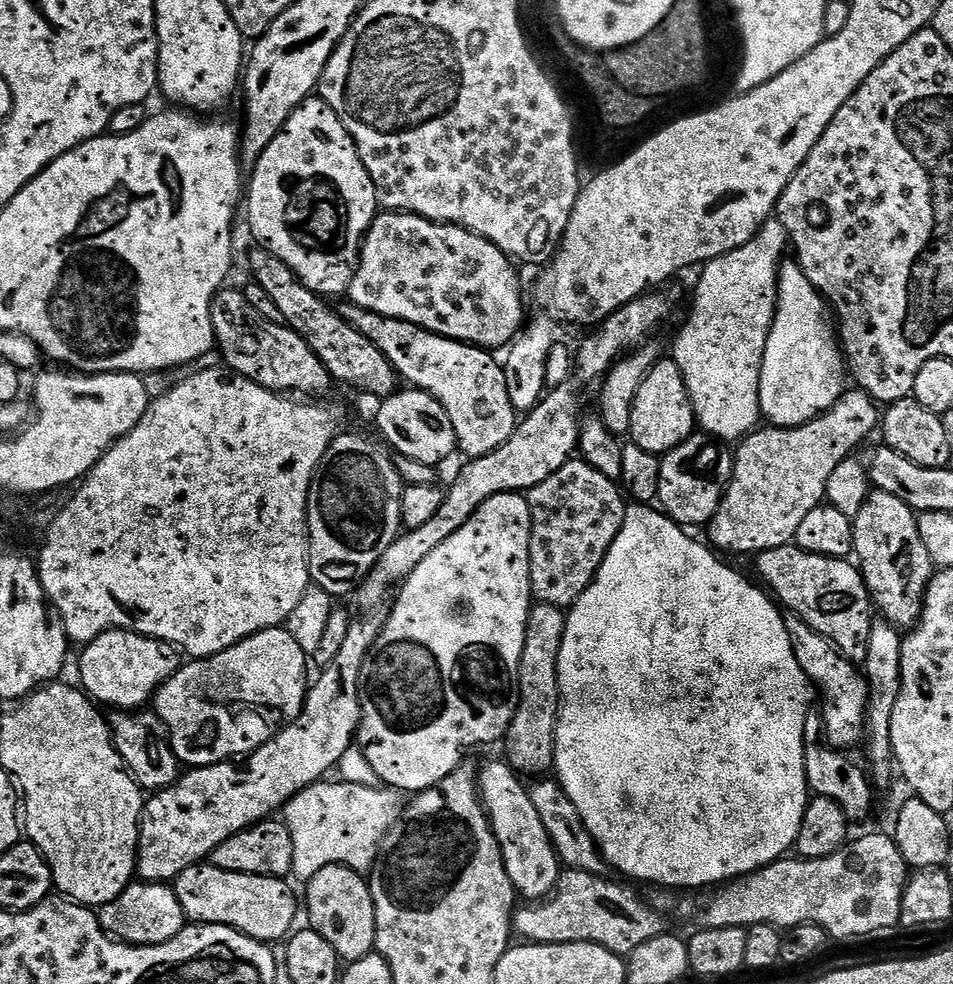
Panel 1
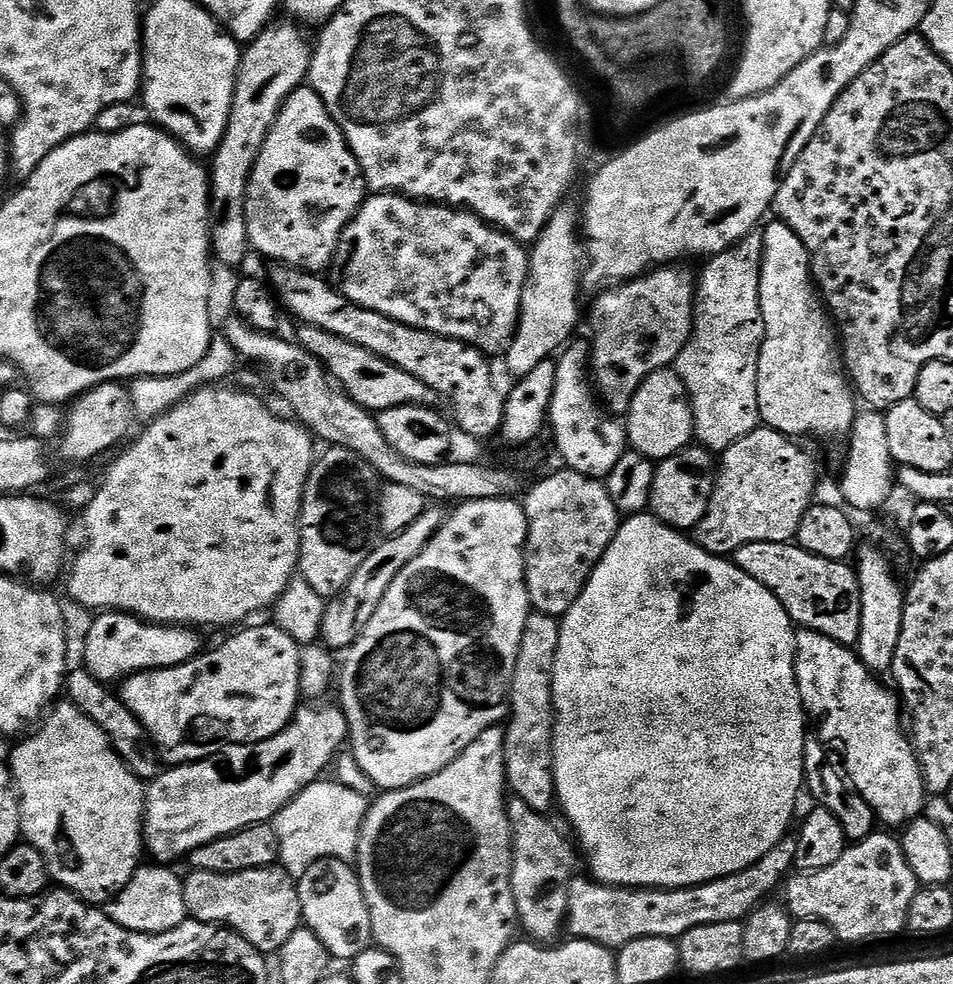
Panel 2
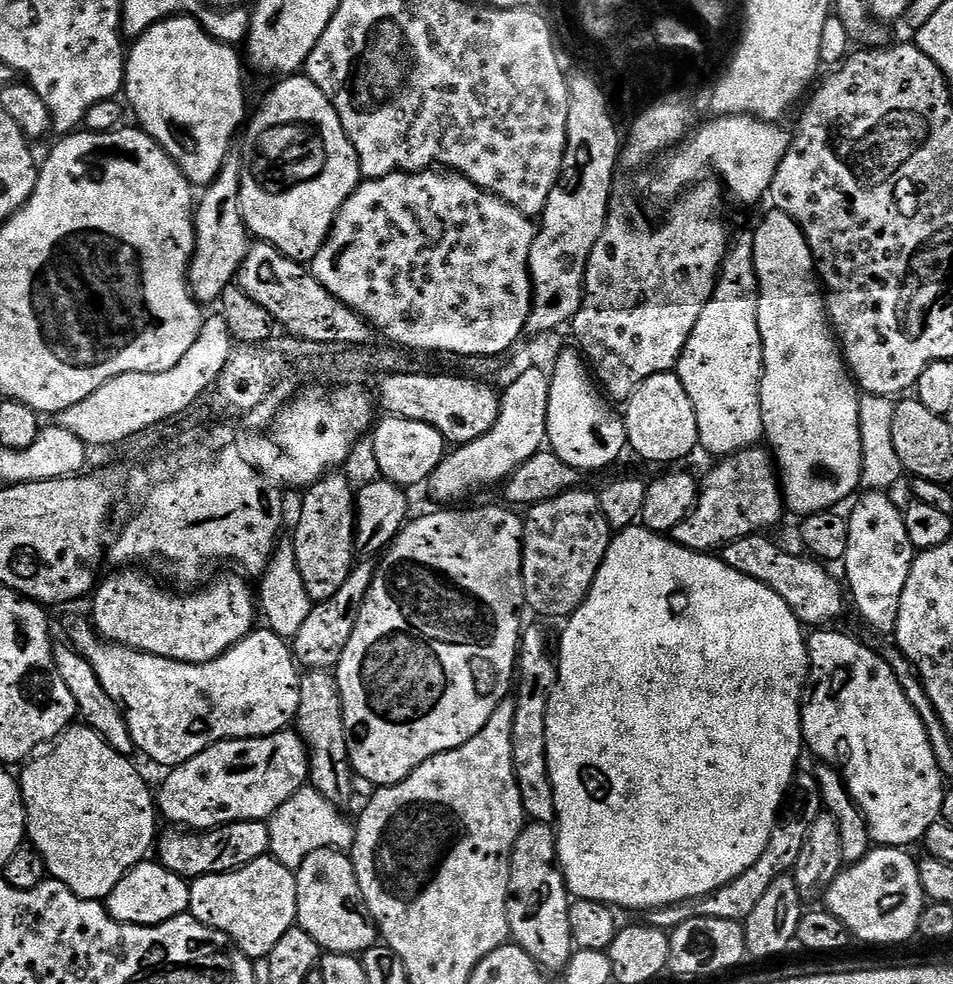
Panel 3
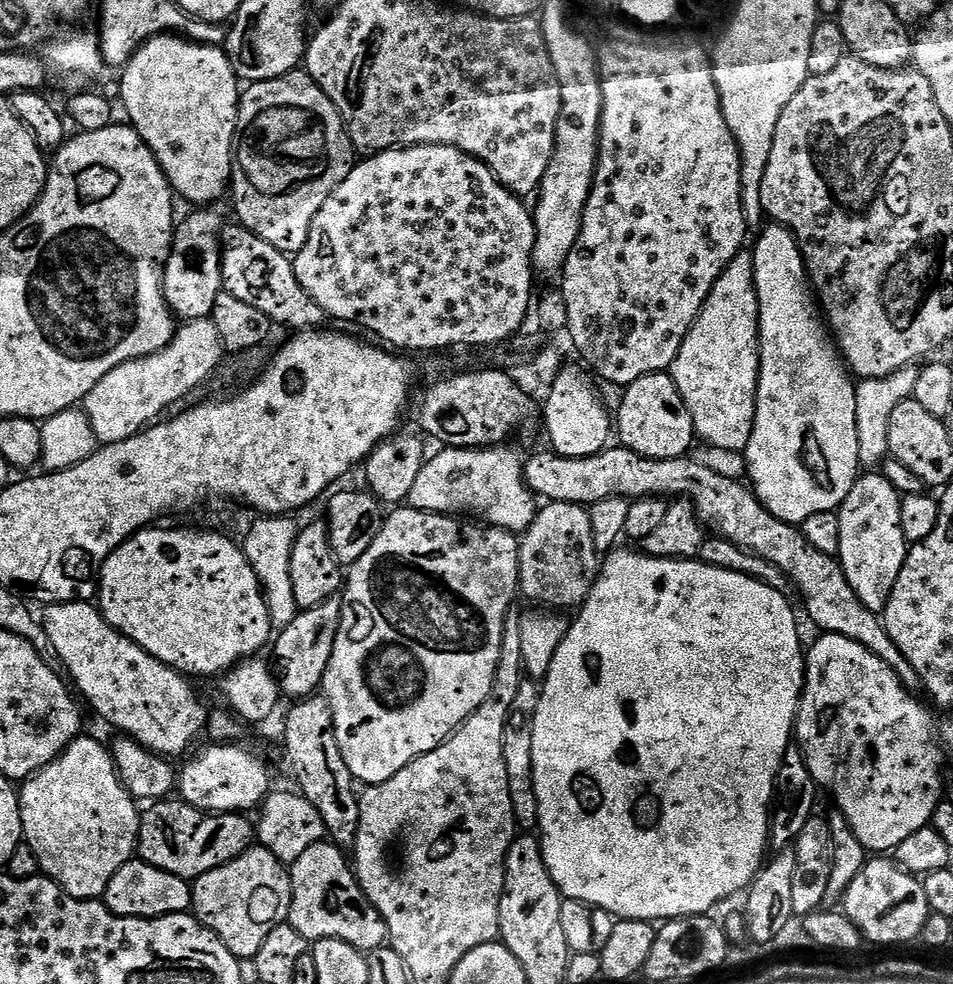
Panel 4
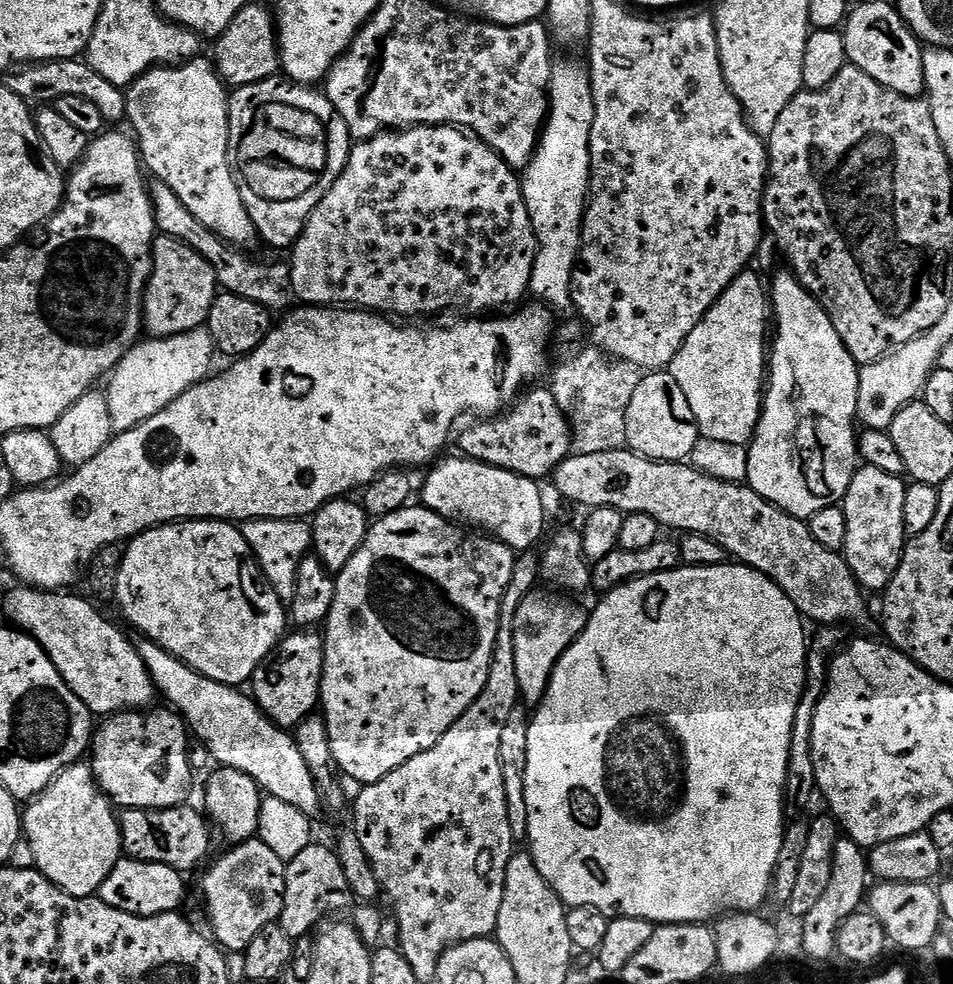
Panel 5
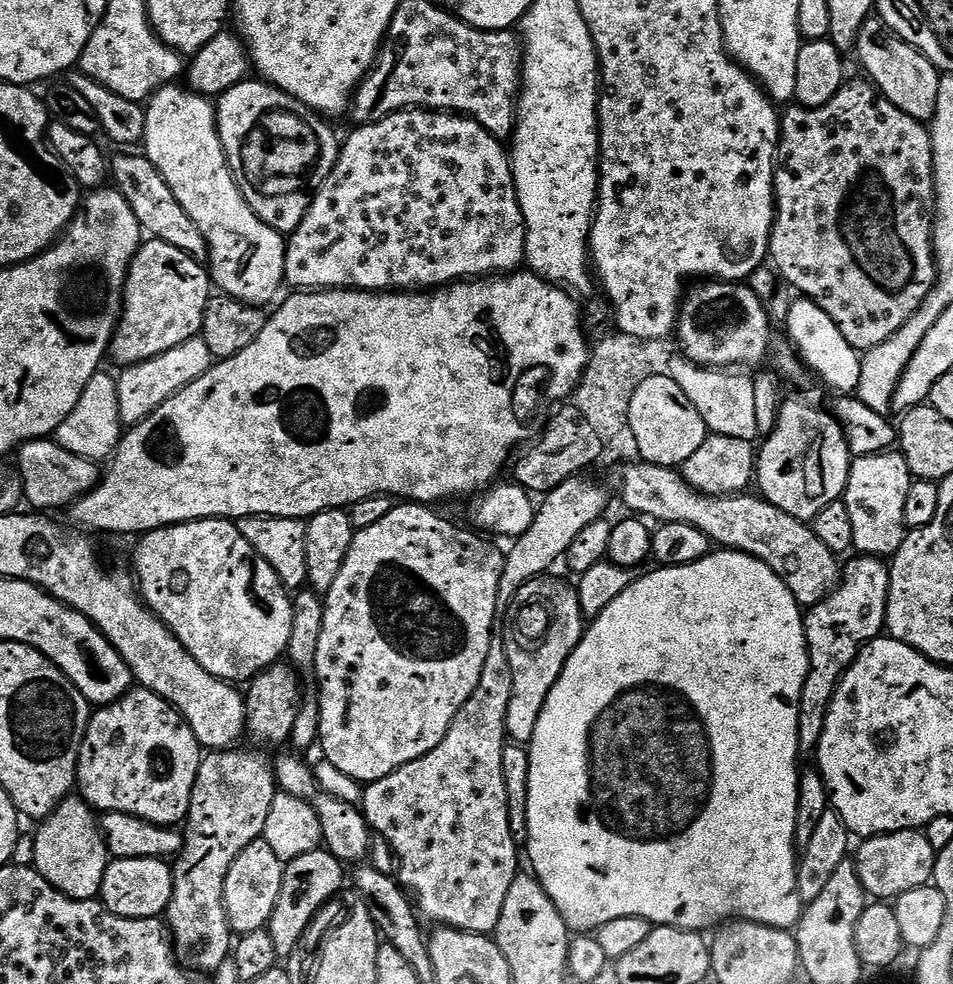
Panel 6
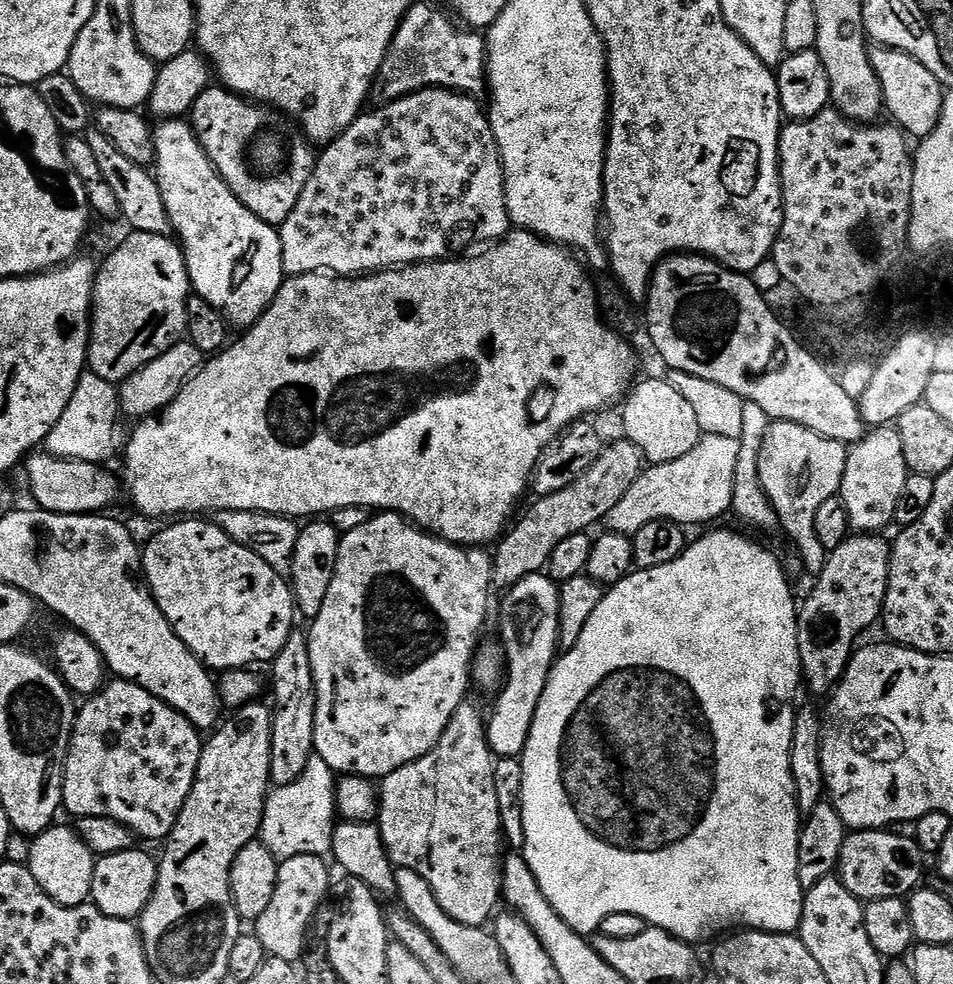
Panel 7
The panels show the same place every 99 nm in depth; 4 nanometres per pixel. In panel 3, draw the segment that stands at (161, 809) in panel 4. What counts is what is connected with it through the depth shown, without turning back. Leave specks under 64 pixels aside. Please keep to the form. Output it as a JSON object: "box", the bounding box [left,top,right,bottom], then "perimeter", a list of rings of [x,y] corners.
{"box":[158,820,270,878],"perimeter":[[[243,820],[200,831],[168,831],[172,832],[165,836],[163,833],[158,840],[159,863],[164,864],[166,870],[185,878],[233,872],[270,852],[270,830],[263,820]]]}

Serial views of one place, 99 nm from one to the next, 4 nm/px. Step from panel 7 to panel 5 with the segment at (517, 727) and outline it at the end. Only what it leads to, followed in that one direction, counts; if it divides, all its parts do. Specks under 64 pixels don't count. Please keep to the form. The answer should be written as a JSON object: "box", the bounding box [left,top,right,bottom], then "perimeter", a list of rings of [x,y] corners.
{"box":[514,588,588,707],"perimeter":[[[538,588],[528,594],[518,606],[514,620],[514,658],[521,699],[526,704],[528,702],[531,705],[529,707],[537,707],[544,699],[545,690],[562,653],[580,636],[588,624],[587,611],[584,612],[571,600],[573,600],[571,597],[557,591]]]}

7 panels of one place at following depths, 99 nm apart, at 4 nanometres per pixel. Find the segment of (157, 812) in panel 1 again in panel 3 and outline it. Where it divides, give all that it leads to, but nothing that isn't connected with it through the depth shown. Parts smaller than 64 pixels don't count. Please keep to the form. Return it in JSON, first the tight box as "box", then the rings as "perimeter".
{"box":[158,730,309,830],"perimeter":[[[295,730],[275,732],[253,740],[223,740],[171,769],[167,775],[160,792],[158,788],[158,812],[172,823],[169,825],[184,830],[207,830],[243,820],[267,821],[295,792],[309,783],[308,746]]]}

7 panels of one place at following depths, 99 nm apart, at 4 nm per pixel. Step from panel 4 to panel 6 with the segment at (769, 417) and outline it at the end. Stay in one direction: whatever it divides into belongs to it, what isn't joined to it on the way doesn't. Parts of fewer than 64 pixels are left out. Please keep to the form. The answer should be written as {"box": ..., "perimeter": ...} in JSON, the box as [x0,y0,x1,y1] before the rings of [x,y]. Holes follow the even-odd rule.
{"box":[754,298,862,522],"perimeter":[[[796,298],[793,304],[787,305],[787,310],[786,330],[788,330],[789,338],[792,339],[793,346],[791,347],[798,353],[807,371],[809,368],[810,371],[817,372],[836,391],[836,394],[855,393],[856,378],[860,375],[862,356],[857,349],[848,345],[846,338],[842,338],[830,314],[823,312],[815,302],[807,298]],[[785,399],[779,405],[772,432],[765,435],[762,442],[764,445],[759,445],[758,455],[755,457],[754,480],[756,484],[760,483],[759,495],[778,506],[778,510],[799,520],[811,522],[818,514],[818,510],[822,510],[822,506],[843,497],[853,457],[849,453],[848,443],[844,441],[843,429],[831,411],[823,412],[822,409],[811,408],[800,400]]]}

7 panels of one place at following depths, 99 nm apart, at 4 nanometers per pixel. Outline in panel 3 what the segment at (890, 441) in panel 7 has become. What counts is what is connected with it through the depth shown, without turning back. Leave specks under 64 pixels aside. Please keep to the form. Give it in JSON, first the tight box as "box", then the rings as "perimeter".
{"box":[842,490,914,634],"perimeter":[[[868,490],[863,494],[865,496],[853,506],[852,513],[846,516],[850,542],[846,542],[846,554],[842,561],[843,579],[851,603],[852,600],[856,603],[861,618],[874,631],[892,634],[898,622],[902,590],[906,590],[906,578],[910,578],[914,549],[910,534],[906,534],[901,505],[896,505],[884,490]]]}

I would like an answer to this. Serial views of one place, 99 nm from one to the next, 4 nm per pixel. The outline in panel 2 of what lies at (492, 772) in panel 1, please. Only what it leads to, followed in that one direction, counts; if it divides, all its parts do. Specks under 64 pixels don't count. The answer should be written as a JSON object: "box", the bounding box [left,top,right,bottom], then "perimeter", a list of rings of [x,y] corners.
{"box":[508,798,573,942],"perimeter":[[[515,798],[509,799],[508,817],[512,823],[512,893],[516,903],[516,919],[521,929],[529,932],[536,942],[552,942],[557,939],[560,928],[565,927],[568,918],[568,885],[573,879],[572,848],[568,840],[548,821],[543,812],[530,810],[526,802]]]}

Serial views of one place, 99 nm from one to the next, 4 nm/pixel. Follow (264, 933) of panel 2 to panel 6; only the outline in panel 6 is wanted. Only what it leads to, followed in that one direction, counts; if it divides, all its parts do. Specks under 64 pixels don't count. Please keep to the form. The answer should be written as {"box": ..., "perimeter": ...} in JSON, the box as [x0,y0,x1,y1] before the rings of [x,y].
{"box":[224,838,285,934],"perimeter":[[[263,838],[250,842],[250,846],[246,846],[242,854],[234,858],[224,879],[224,909],[233,933],[243,934],[267,928],[278,900],[285,867],[285,861],[280,860],[274,850],[270,850]]]}

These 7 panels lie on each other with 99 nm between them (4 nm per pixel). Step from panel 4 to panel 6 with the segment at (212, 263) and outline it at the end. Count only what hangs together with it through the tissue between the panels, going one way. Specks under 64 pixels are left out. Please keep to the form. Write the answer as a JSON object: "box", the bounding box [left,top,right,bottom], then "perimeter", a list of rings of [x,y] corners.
{"box":[110,239,213,366],"perimeter":[[[145,239],[136,249],[136,257],[132,259],[128,277],[124,280],[120,319],[110,345],[111,359],[116,359],[120,366],[141,364],[166,350],[174,350],[174,346],[182,346],[182,342],[197,339],[213,288],[207,267],[197,257],[178,250],[178,246],[166,246],[161,240]]]}

